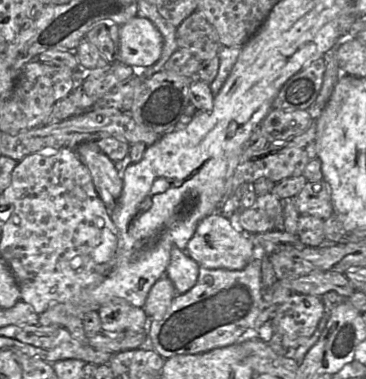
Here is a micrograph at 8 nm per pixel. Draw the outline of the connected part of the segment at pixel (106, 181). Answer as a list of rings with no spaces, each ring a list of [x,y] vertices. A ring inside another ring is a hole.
[[[85,141],[74,148],[77,156],[89,170],[94,188],[108,210],[117,204],[123,180],[114,162],[103,153],[95,141]]]

